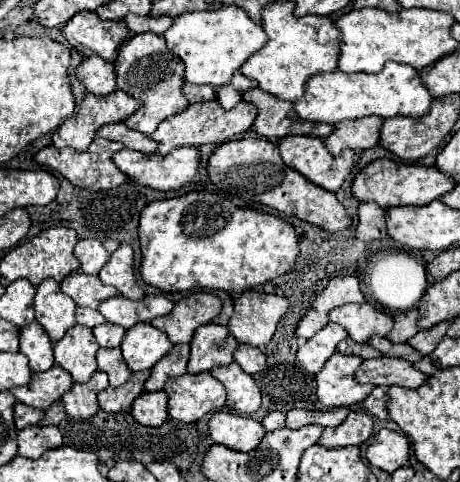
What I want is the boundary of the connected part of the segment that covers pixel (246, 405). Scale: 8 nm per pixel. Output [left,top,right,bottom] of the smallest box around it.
[211,362,261,414]

